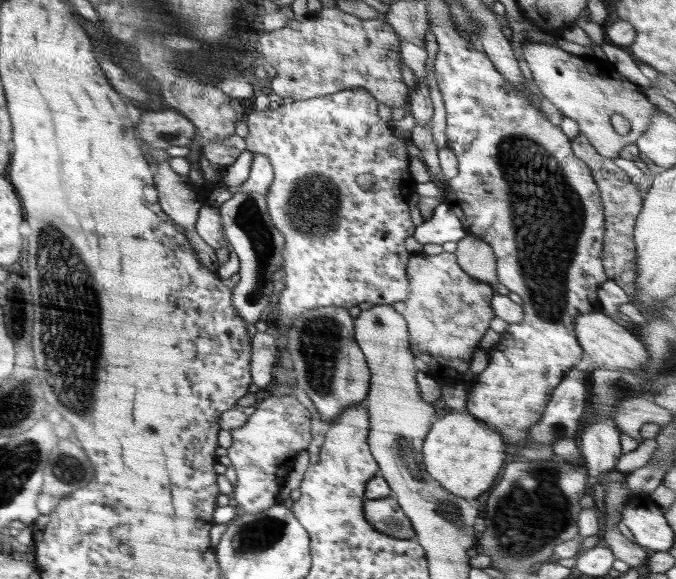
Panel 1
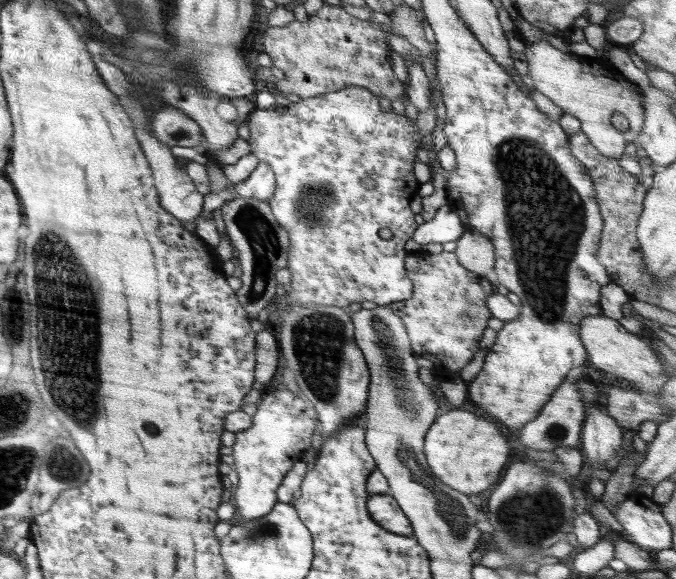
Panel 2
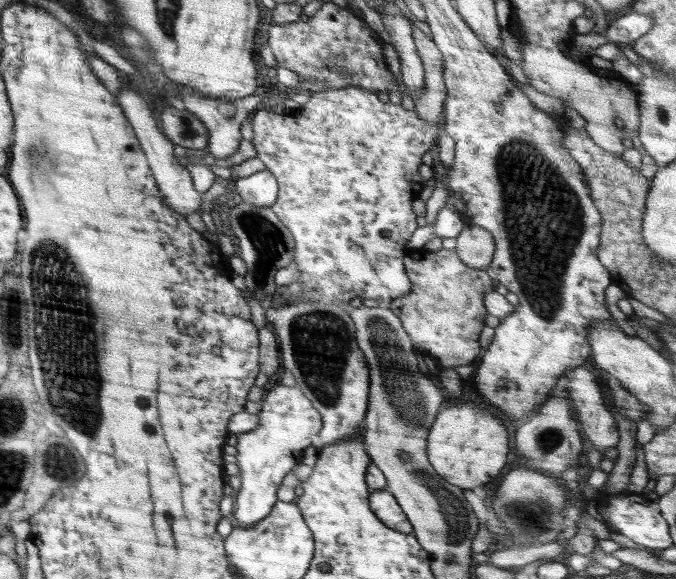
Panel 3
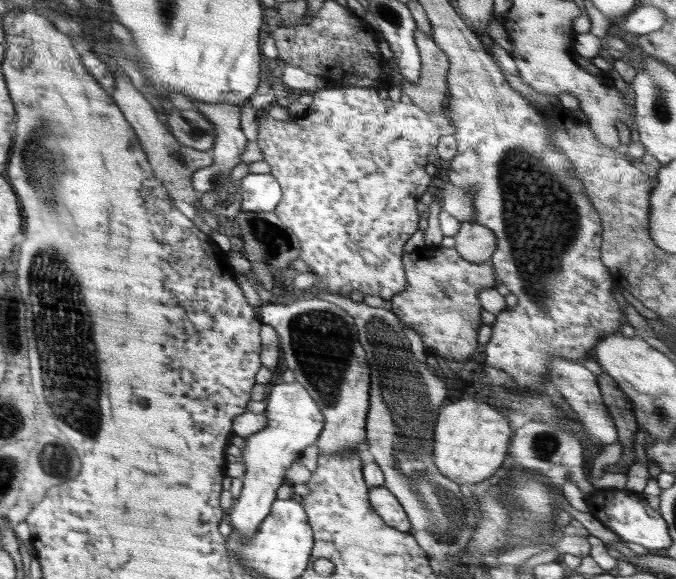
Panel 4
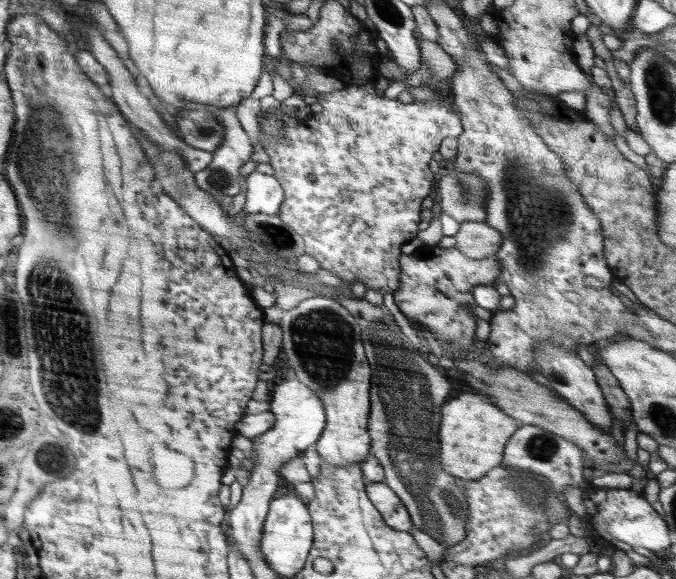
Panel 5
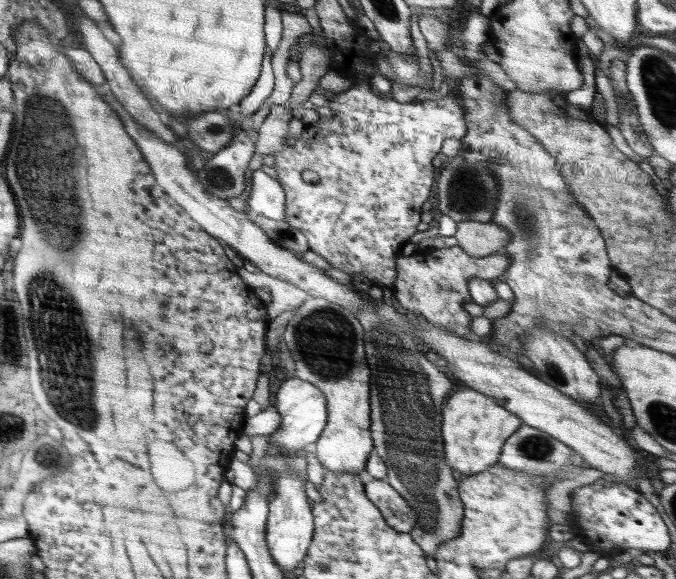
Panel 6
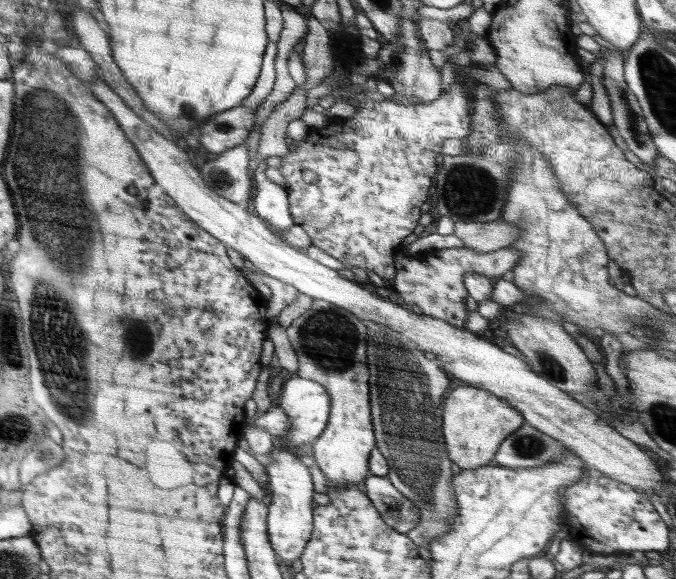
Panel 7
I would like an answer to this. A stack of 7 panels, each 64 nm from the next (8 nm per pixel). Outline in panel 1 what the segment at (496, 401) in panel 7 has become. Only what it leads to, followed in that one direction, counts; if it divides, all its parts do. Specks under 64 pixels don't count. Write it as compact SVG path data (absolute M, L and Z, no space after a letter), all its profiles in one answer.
M456 412L456 414L448 414L432 423L425 436L421 453L424 459L424 468L432 475L432 478L436 479L442 488L467 500L467 498L477 498L492 486L494 478L498 476L498 472L504 466L506 453L509 450L512 449L504 442L502 435L488 426L488 423L484 423L468 413L458 414Z

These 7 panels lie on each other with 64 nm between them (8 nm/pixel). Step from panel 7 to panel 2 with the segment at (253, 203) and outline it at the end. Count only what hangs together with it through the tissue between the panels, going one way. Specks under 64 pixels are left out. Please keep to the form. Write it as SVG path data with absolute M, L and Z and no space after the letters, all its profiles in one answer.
M258 160L256 170L242 183L234 186L234 191L242 198L258 198L262 202L268 202L276 191L276 180L272 169L264 160Z

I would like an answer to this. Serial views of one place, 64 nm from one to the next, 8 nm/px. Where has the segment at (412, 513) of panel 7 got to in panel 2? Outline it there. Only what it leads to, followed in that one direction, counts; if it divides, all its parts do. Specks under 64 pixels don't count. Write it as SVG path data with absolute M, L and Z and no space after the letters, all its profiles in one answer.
M387 492L369 496L367 509L372 519L381 528L401 536L408 537L414 535L408 517L400 508L397 500Z

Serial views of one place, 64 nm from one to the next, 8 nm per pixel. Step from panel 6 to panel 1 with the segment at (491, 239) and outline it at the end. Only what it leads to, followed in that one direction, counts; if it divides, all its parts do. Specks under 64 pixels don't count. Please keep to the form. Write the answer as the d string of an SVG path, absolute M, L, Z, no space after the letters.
M467 234L455 251L458 266L468 275L495 286L497 281L495 254L488 243Z

